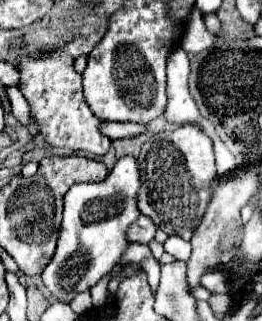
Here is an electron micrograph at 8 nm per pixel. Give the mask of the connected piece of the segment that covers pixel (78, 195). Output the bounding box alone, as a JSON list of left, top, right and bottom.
[40,155,140,303]

